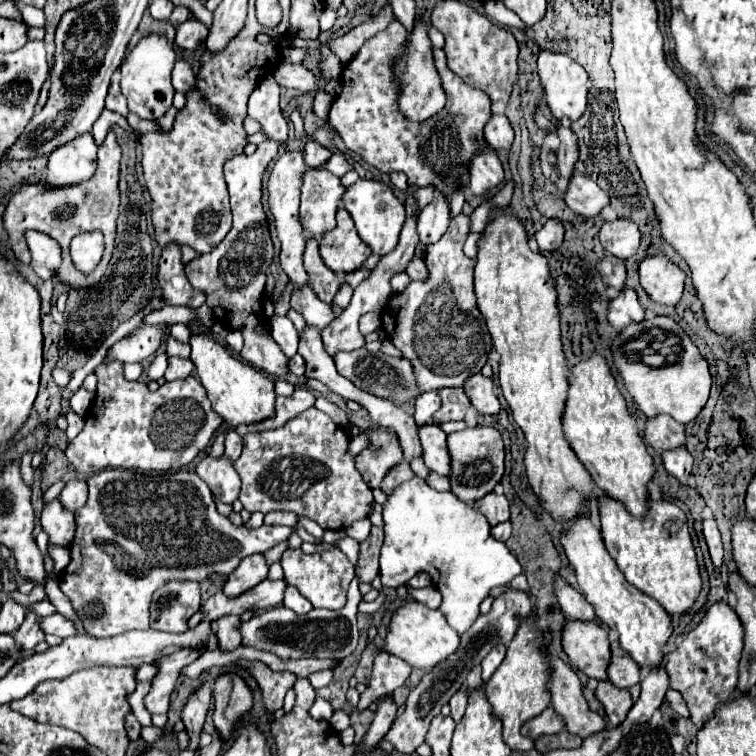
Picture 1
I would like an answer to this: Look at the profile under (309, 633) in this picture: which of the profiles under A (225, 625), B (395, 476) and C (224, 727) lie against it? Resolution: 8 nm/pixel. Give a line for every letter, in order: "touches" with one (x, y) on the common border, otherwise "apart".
A: touches (240, 632)
B: apart
C: apart

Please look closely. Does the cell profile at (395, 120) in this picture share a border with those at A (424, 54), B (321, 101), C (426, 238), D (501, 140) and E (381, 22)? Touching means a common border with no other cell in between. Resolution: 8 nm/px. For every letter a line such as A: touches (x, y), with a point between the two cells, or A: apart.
A: touches (397, 86)
B: touches (330, 109)
C: touches (442, 193)
D: touches (488, 119)
E: touches (370, 37)

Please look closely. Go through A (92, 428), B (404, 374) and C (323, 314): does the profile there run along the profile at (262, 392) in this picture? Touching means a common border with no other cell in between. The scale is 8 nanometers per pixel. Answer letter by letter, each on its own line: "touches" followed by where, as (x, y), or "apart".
A: touches (207, 398)
B: apart
C: apart

